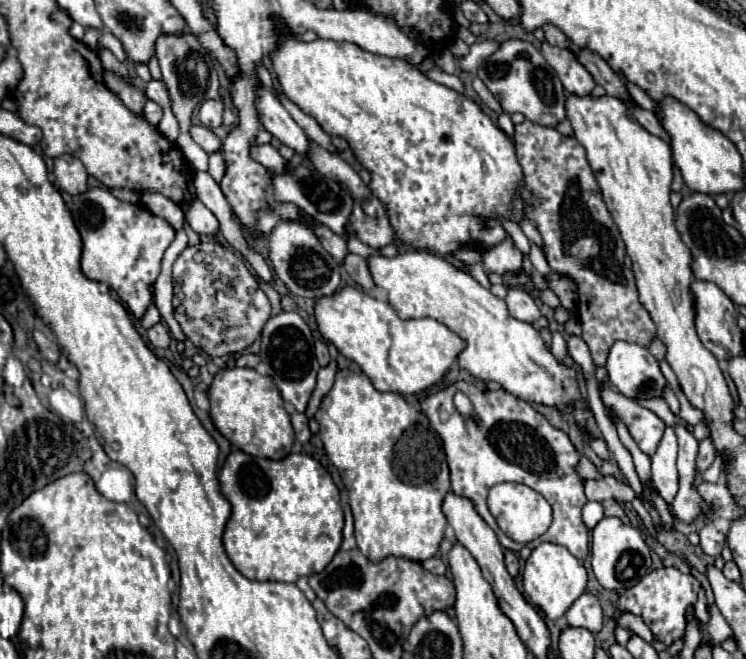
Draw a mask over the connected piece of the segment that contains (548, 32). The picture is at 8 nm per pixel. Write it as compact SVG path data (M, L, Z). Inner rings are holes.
M545 24L543 31L545 39L550 45L557 46L559 48L566 48L569 45L569 39L567 36L553 25Z

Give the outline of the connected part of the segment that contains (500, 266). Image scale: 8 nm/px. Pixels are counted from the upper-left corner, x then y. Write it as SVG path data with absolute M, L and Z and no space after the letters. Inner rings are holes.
M505 238L503 242L499 242L497 246L489 248L483 256L483 268L485 272L509 272L509 270L517 270L521 266L521 258L523 254L519 252L519 248L515 248L511 238Z

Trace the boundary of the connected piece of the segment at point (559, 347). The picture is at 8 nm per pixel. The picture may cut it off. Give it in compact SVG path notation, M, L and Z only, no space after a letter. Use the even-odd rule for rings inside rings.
M559 332L553 334L553 348L551 348L551 352L553 352L553 356L555 356L561 364L565 362L565 358L567 358L567 348L565 348L565 338L563 338L563 334L559 334Z

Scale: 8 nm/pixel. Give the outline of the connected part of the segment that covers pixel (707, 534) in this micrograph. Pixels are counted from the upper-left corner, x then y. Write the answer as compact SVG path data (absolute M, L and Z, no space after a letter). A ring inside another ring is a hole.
M711 522L703 526L703 530L699 532L701 536L701 550L709 556L719 556L723 542L725 542L725 534L719 532Z

